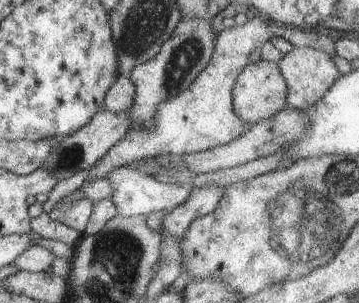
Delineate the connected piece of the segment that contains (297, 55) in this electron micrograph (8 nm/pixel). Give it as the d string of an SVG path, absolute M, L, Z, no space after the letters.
M294 47L277 64L286 81L287 106L304 112L316 104L341 76L333 58L328 53L313 48Z

